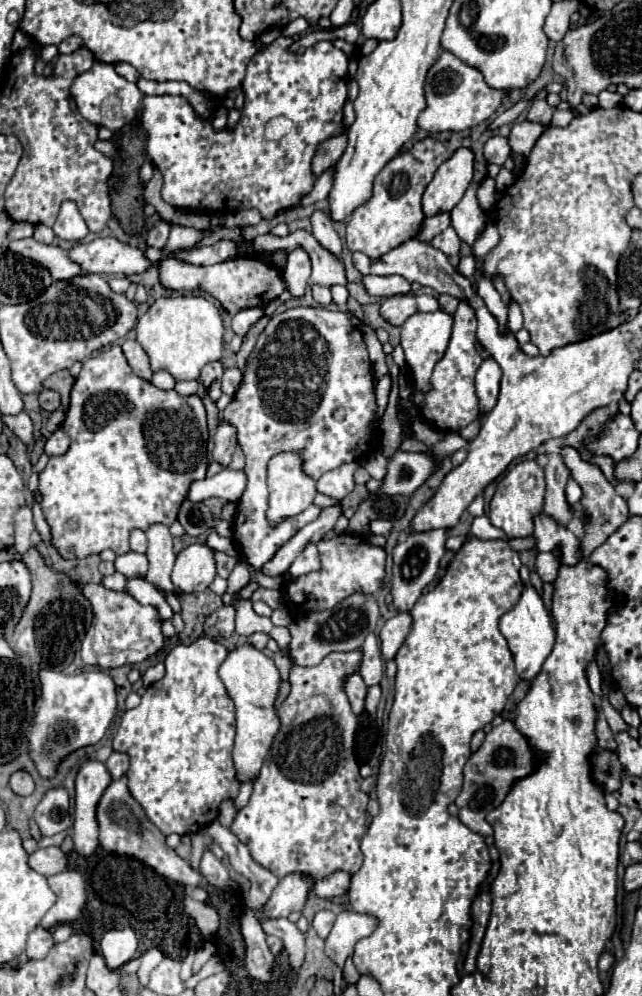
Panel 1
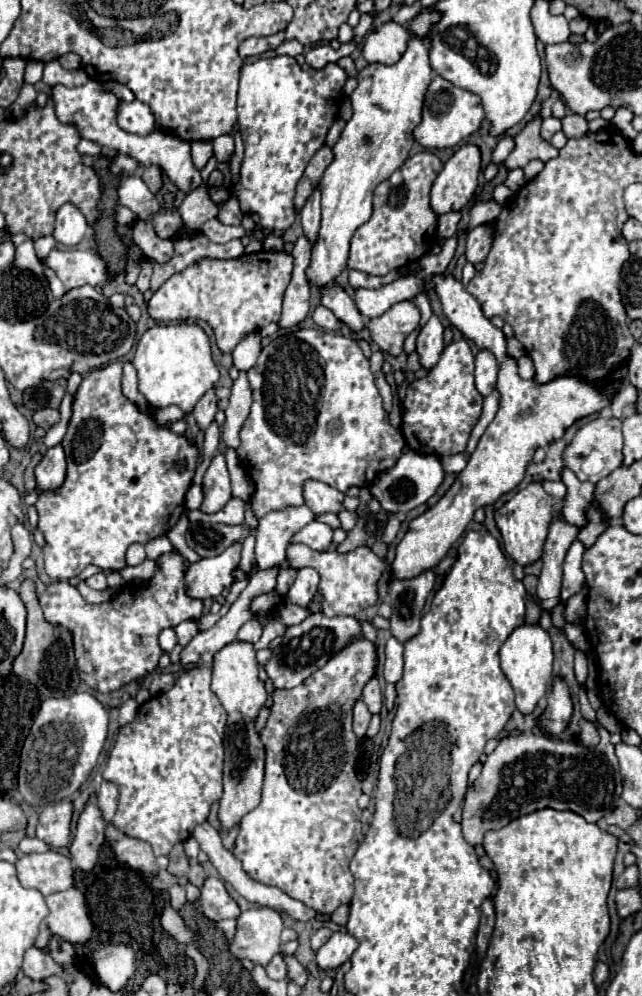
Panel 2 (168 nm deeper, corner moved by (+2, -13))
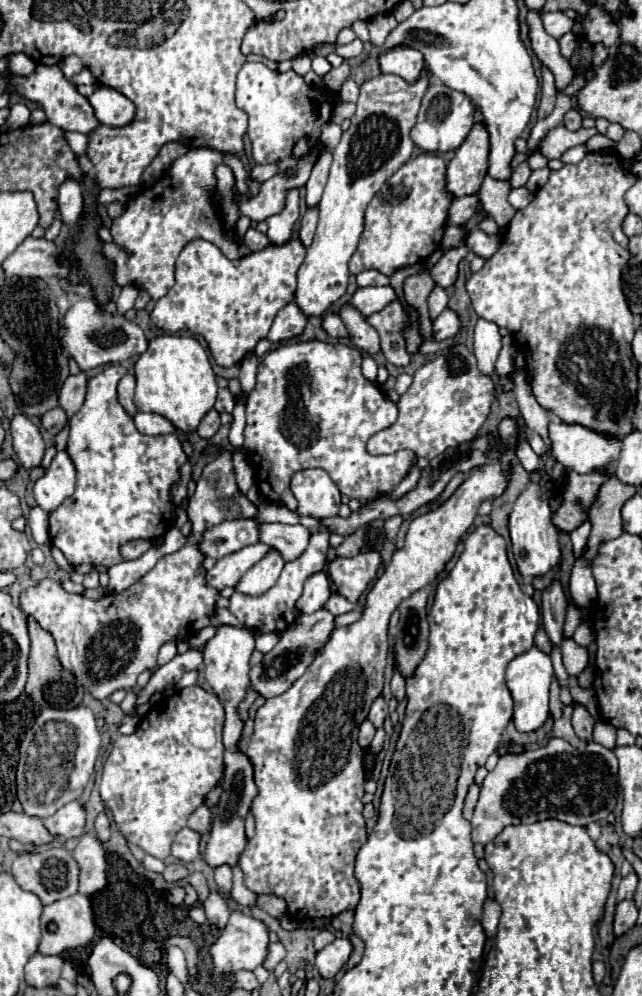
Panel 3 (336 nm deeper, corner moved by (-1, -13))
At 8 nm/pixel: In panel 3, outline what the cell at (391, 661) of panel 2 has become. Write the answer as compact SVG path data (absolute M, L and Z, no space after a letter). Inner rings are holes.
M394 670L394 678L392 678L392 694L394 694L394 698L398 700L398 702L402 702L404 698L406 698L406 692L404 692L404 678L400 676L400 672L398 670Z

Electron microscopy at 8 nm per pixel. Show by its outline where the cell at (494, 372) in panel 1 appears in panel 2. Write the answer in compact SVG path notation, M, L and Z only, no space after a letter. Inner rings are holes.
M481 350L475 358L475 386L481 396L489 396L497 384L497 360L491 352Z

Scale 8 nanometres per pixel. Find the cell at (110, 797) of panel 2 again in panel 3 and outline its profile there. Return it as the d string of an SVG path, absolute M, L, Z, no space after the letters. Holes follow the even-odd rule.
M104 812L96 818L94 832L96 832L96 838L98 838L100 842L106 842L106 840L110 838L110 820L106 818L106 814L104 814Z

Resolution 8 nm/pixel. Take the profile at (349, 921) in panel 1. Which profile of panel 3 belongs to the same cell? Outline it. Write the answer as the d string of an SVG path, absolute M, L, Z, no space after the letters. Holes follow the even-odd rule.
M336 938L332 944L322 948L316 954L316 968L320 976L326 980L334 978L342 970L342 966L348 962L350 952L352 952L352 944L348 942L348 938Z

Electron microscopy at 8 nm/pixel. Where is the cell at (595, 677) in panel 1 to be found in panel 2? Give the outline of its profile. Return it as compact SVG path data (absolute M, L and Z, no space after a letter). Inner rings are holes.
M575 652L575 678L577 678L577 684L583 688L585 686L585 680L587 680L587 658L583 652Z

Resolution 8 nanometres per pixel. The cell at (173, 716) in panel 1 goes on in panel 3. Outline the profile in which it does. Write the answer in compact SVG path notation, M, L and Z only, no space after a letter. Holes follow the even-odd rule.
M196 684L190 688L182 688L176 694L154 704L146 718L138 724L134 734L118 736L114 740L112 752L104 764L100 778L100 796L104 804L112 810L120 832L130 844L140 846L146 854L152 854L160 860L170 856L174 836L186 826L188 816L204 802L206 792L210 792L222 778L222 728L222 702L212 692Z

